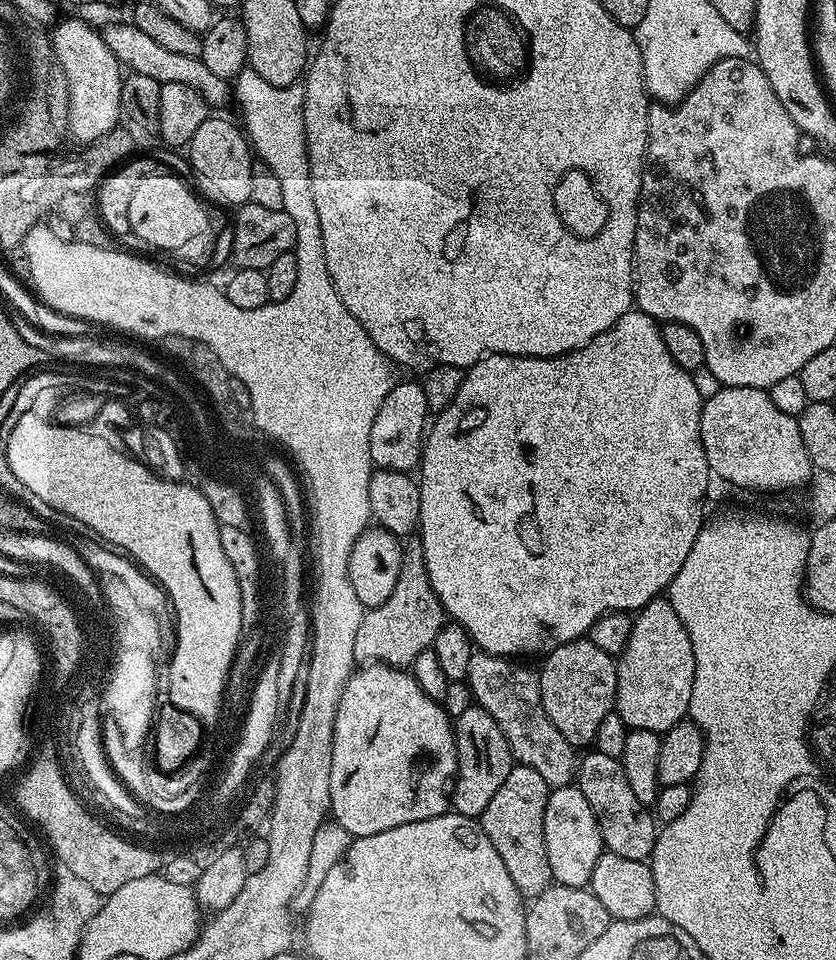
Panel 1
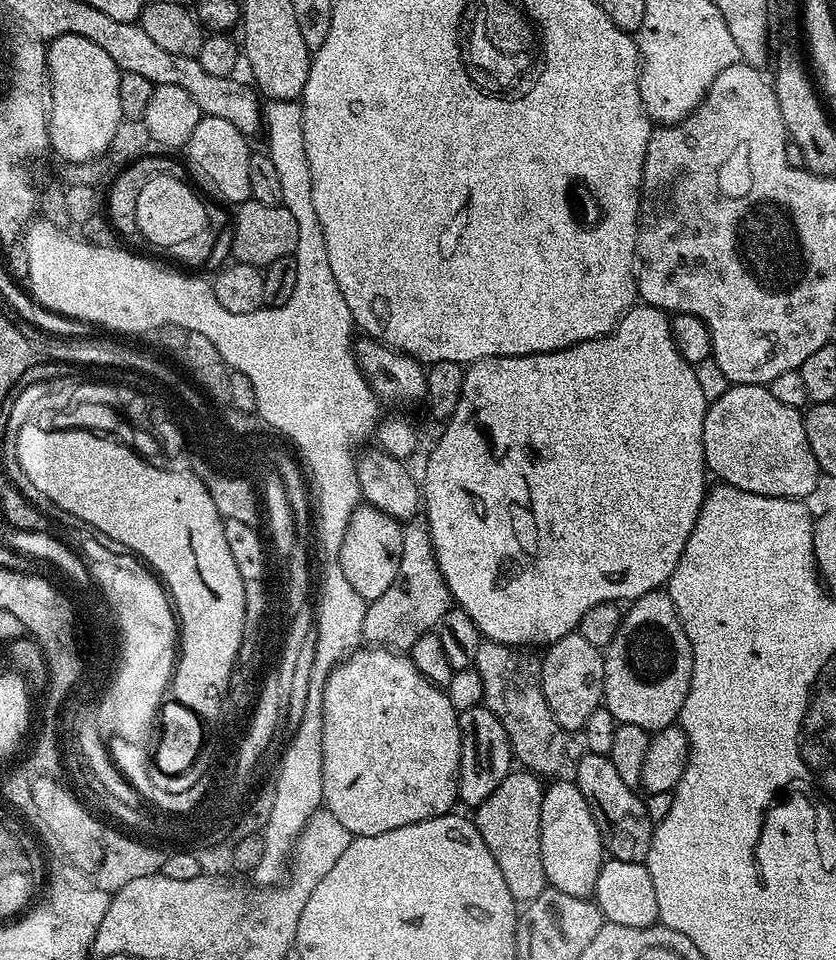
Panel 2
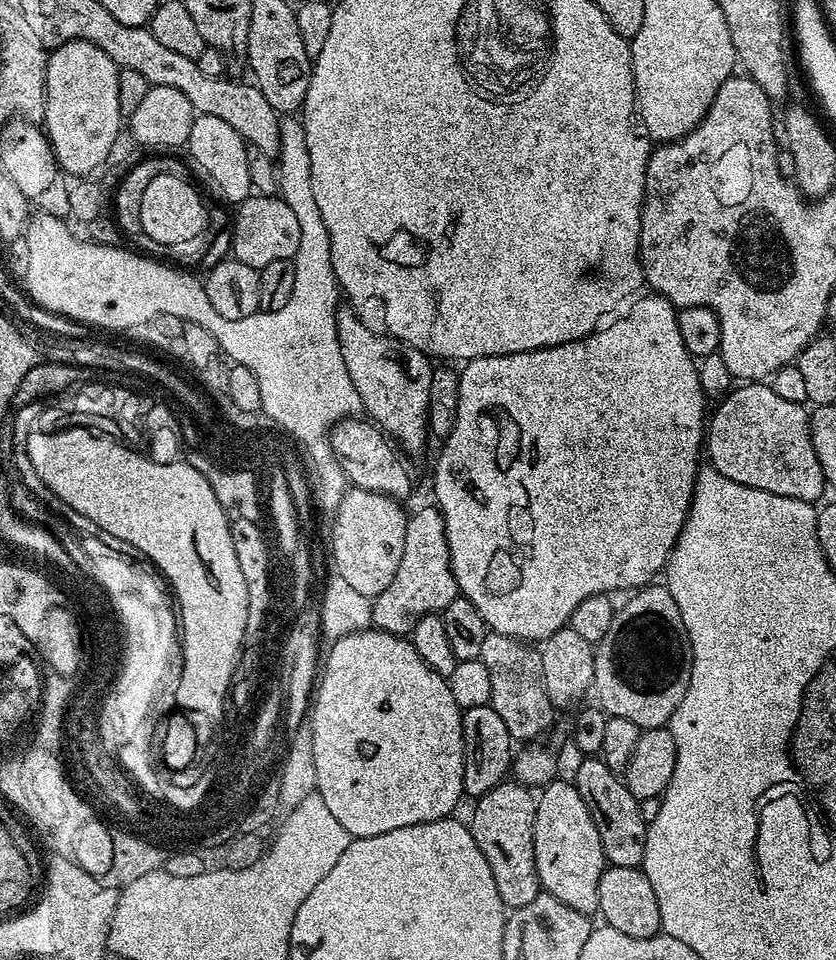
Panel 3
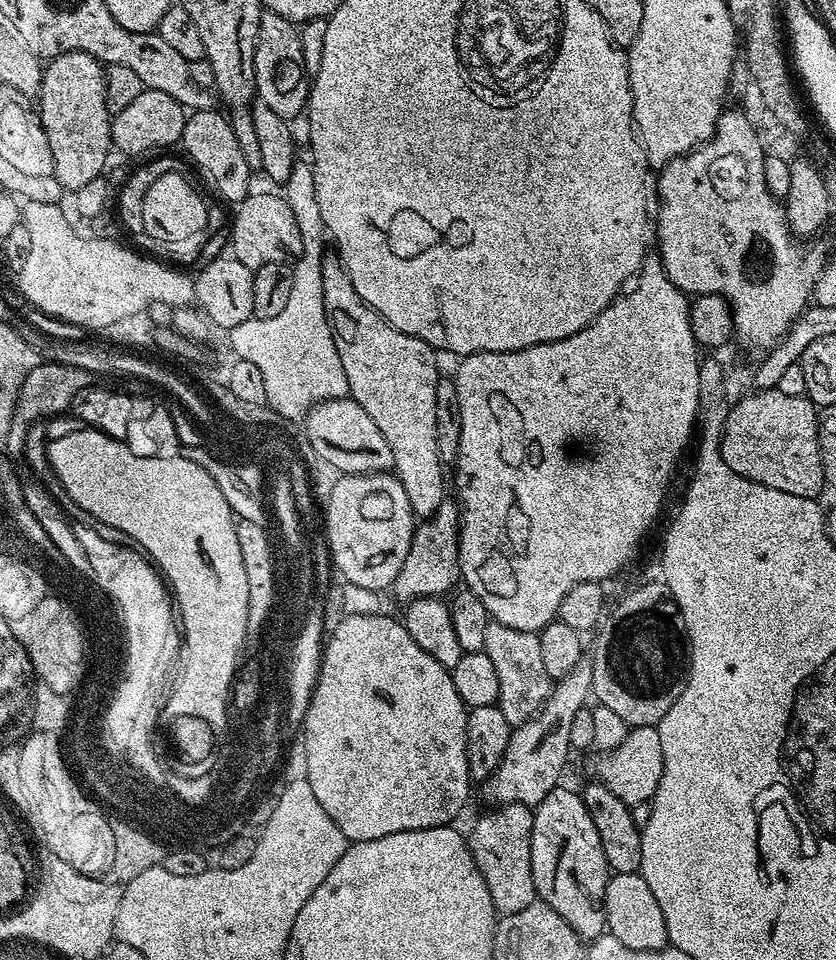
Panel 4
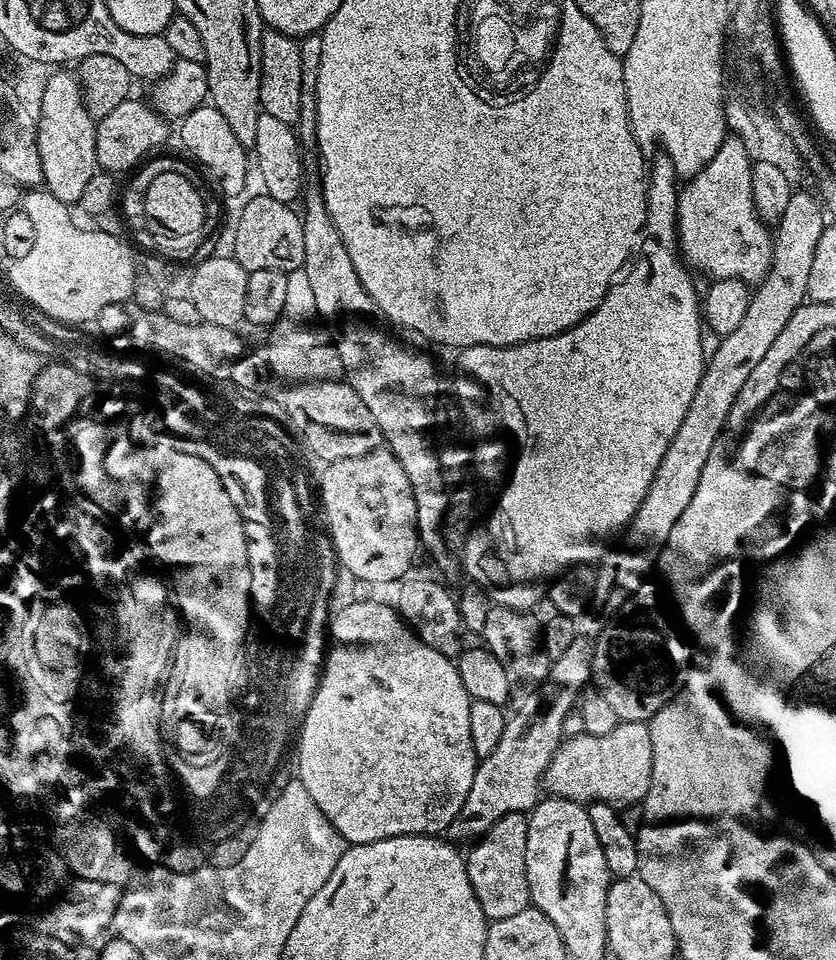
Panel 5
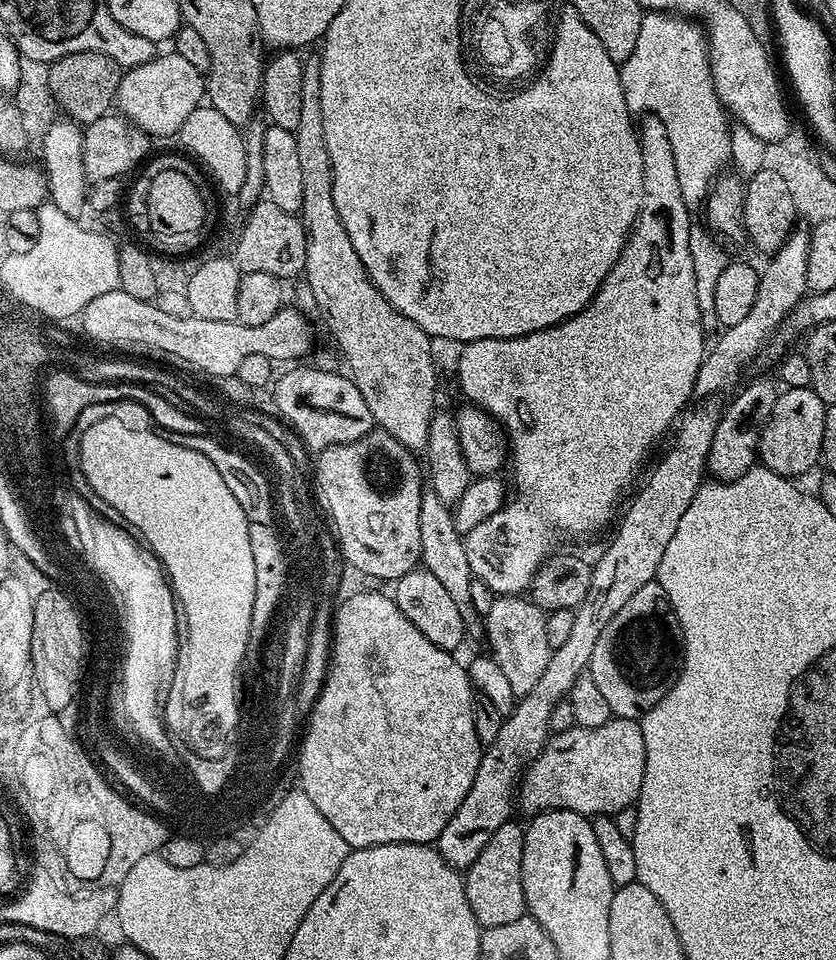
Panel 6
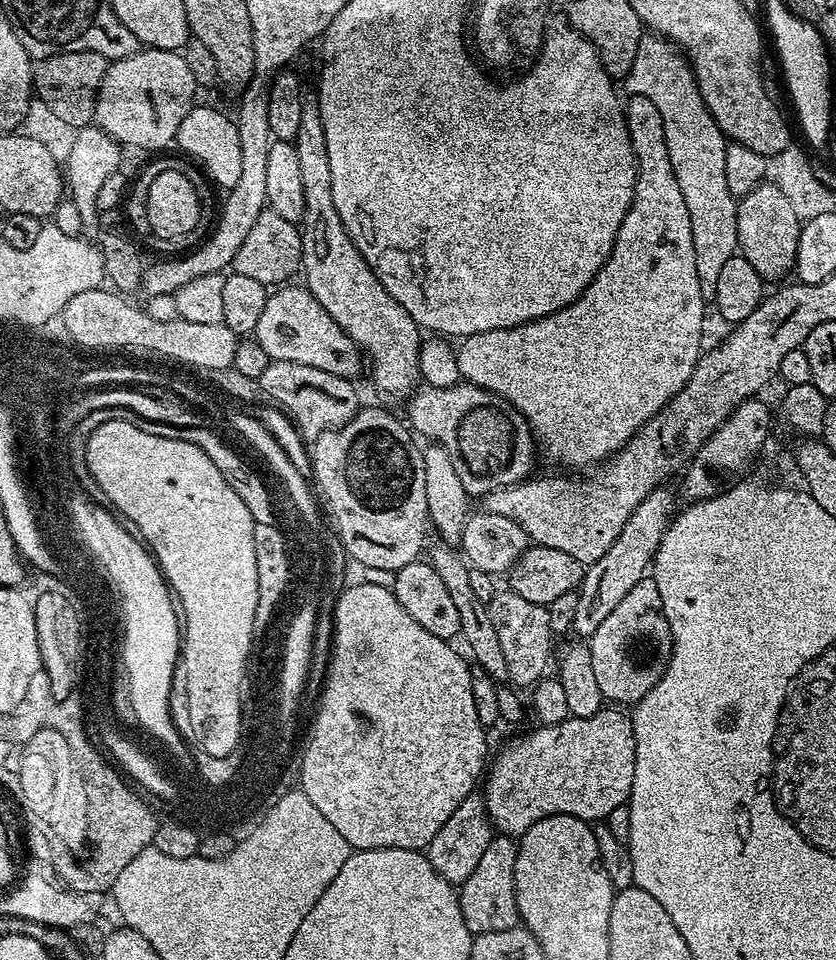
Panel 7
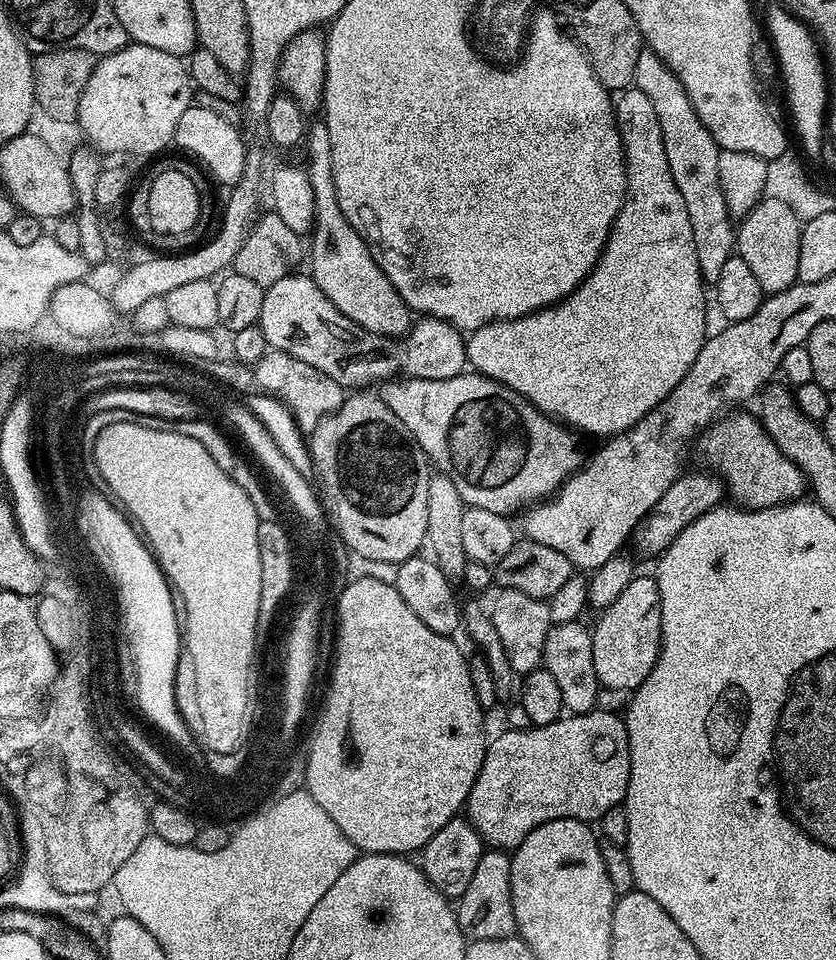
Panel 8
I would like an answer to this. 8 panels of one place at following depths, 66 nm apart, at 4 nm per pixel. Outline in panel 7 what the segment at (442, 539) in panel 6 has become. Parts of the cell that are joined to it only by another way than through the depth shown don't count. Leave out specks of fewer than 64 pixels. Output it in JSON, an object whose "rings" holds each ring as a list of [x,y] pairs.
{"rings":[[[436,542],[436,545],[431,548],[432,545],[427,549],[427,559],[434,566],[434,570],[438,570],[446,590],[451,595],[454,607],[458,610],[459,639],[464,640],[465,646],[472,651],[473,657],[471,656],[471,659],[474,661],[475,667],[486,670],[486,674],[490,674],[490,678],[494,681],[507,681],[506,657],[502,654],[502,645],[498,643],[498,633],[494,630],[494,622],[490,622],[488,606],[478,602],[478,598],[474,595],[474,589],[470,586],[470,574],[468,573],[470,565],[467,559],[451,544]]]}

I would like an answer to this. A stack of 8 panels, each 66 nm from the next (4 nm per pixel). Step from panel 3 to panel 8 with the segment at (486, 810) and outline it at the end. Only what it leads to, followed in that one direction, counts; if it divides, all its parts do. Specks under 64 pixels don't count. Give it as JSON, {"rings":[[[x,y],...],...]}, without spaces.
{"rings":[[[485,850],[478,862],[478,870],[474,870],[474,878],[470,878],[470,886],[458,897],[455,905],[456,921],[469,941],[485,940],[486,938],[510,938],[517,935],[516,919],[514,918],[514,902],[510,894],[511,855],[504,850]]]}

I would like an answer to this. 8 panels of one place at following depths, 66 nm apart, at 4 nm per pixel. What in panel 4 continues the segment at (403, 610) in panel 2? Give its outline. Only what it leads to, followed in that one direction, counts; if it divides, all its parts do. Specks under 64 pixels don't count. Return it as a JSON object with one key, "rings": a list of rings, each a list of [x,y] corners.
{"rings":[[[445,498],[432,516],[417,523],[412,533],[410,554],[406,554],[402,570],[398,570],[398,578],[390,589],[391,595],[396,595],[403,602],[411,602],[422,600],[425,596],[443,597],[457,587],[458,572],[455,567],[448,568],[448,560],[455,561],[460,555],[460,510],[455,499]]]}

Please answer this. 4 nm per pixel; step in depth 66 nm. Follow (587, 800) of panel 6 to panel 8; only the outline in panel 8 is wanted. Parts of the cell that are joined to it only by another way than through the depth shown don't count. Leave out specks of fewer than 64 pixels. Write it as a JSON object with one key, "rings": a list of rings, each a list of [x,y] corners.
{"rings":[[[593,710],[579,714],[564,714],[559,720],[549,724],[537,724],[528,729],[508,728],[500,732],[496,737],[487,741],[484,750],[484,761],[482,770],[474,782],[474,786],[468,795],[466,805],[466,818],[478,830],[478,834],[484,840],[485,845],[492,850],[514,850],[538,826],[542,826],[551,820],[583,820],[585,822],[598,822],[606,814],[606,810],[621,807],[624,803],[624,795],[630,782],[630,742],[626,734],[626,726],[619,715],[612,712],[600,712]]]}

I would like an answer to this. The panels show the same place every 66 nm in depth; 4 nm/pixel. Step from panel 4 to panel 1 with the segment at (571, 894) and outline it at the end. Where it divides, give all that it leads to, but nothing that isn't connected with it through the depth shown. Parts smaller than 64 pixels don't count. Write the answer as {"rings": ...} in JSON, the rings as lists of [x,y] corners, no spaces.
{"rings":[[[578,786],[553,788],[548,793],[546,814],[544,815],[546,834],[546,858],[550,858],[553,881],[562,886],[588,888],[592,883],[594,866],[600,855],[606,851],[594,810],[586,802],[586,794]]]}

